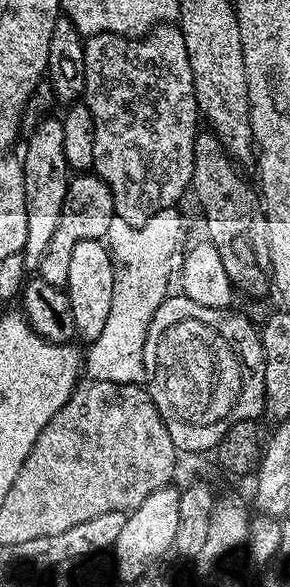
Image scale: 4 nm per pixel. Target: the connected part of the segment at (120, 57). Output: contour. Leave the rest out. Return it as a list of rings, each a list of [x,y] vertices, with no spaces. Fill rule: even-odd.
[[[162,22],[152,32],[147,32],[140,38],[116,36],[113,32],[100,32],[97,36],[90,36],[85,40],[85,69],[87,70],[87,82],[85,83],[83,103],[91,110],[91,118],[95,122],[92,171],[100,180],[107,182],[107,186],[111,190],[116,219],[122,224],[142,224],[147,222],[147,218],[155,218],[155,214],[159,214],[164,208],[174,207],[178,203],[177,199],[184,192],[190,191],[193,182],[199,113],[195,98],[195,86],[191,78],[191,62],[187,58],[187,42],[183,42],[181,29],[173,22]]]

